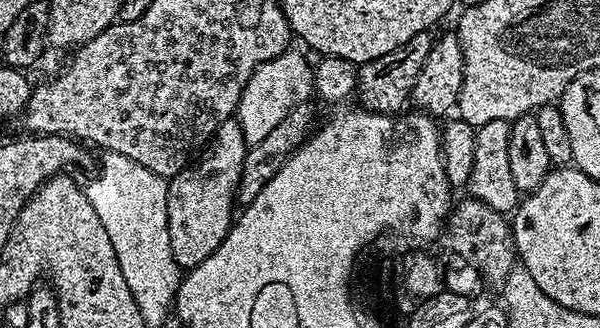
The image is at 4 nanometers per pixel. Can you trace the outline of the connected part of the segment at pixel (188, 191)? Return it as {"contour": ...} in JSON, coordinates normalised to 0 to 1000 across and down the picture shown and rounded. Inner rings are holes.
{"contour":[[[393,357],[380,360],[355,405],[338,482],[280,546],[278,652],[287,780],[305,823],[330,811],[370,741],[392,659],[393,585],[415,436]]]}

